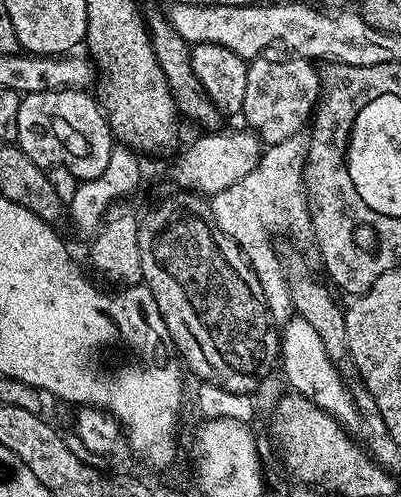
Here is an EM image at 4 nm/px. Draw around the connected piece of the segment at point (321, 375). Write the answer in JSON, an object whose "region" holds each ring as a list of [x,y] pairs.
{"region":[[[292,316],[282,323],[281,333],[279,334],[279,357],[281,370],[287,377],[287,382],[294,393],[305,396],[317,408],[329,412],[343,429],[348,432],[355,432],[360,429],[359,409],[355,406],[355,401],[351,395],[351,389],[348,383],[343,383],[343,378],[339,375],[340,367],[330,358],[321,342],[320,336],[317,336],[316,329],[308,321],[298,316]]]}

